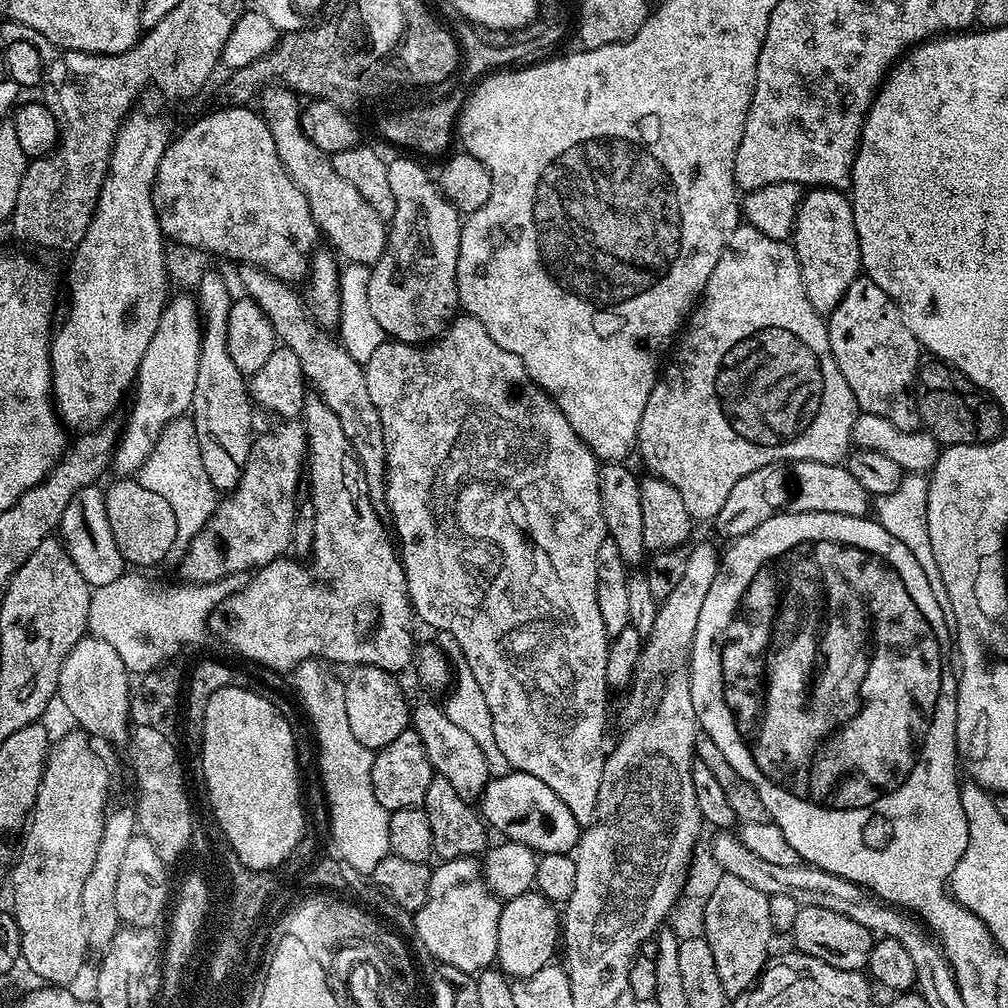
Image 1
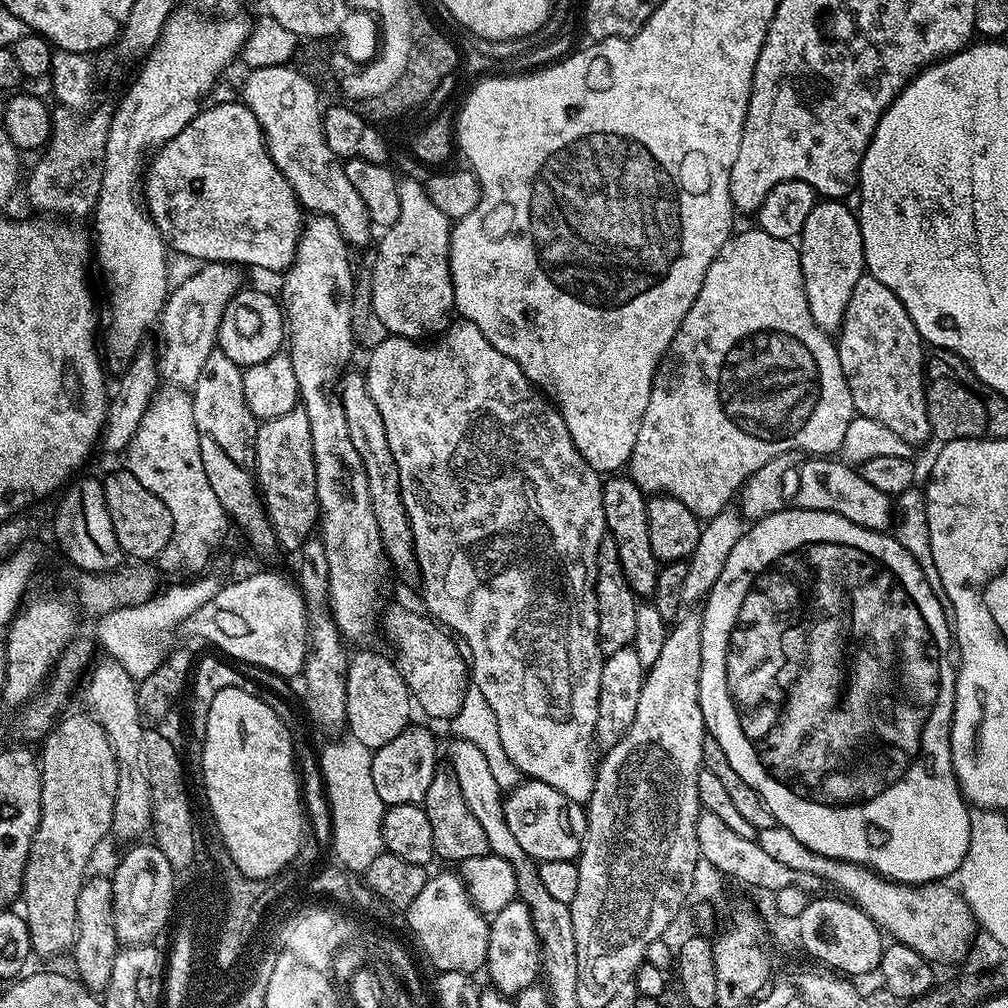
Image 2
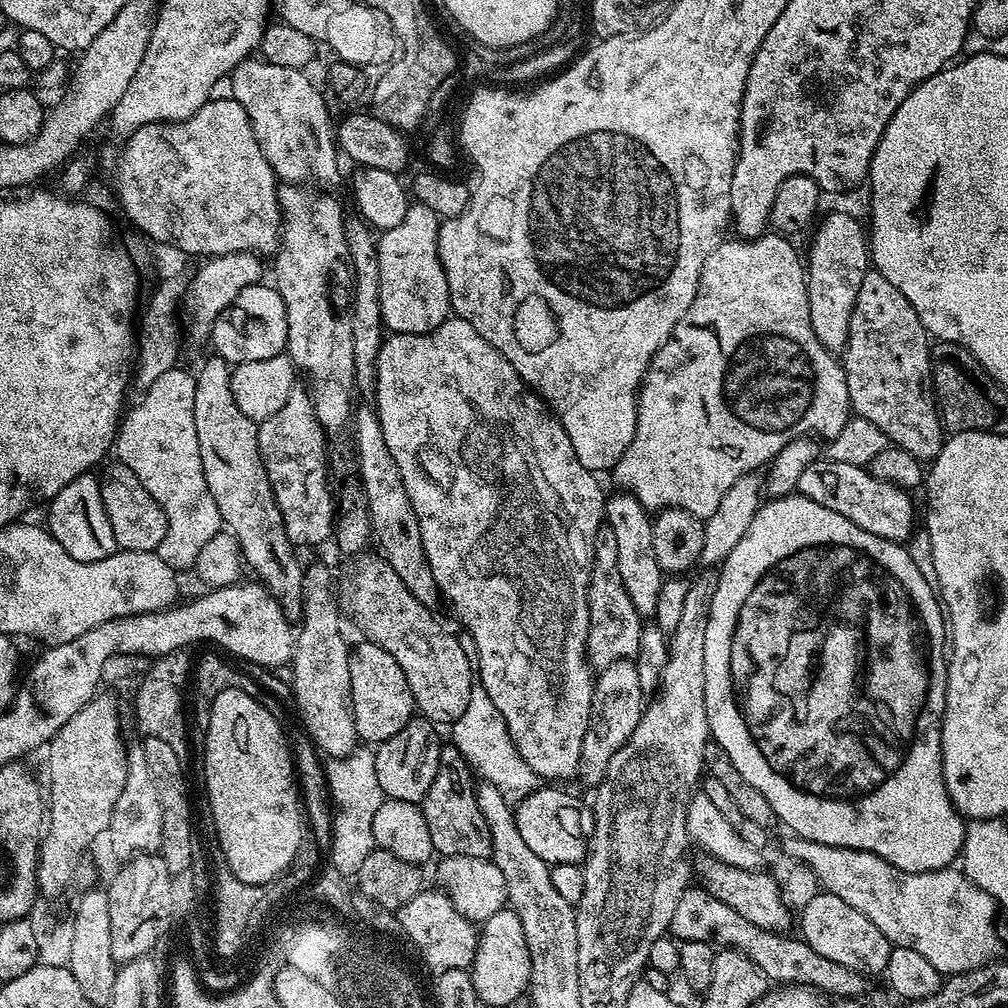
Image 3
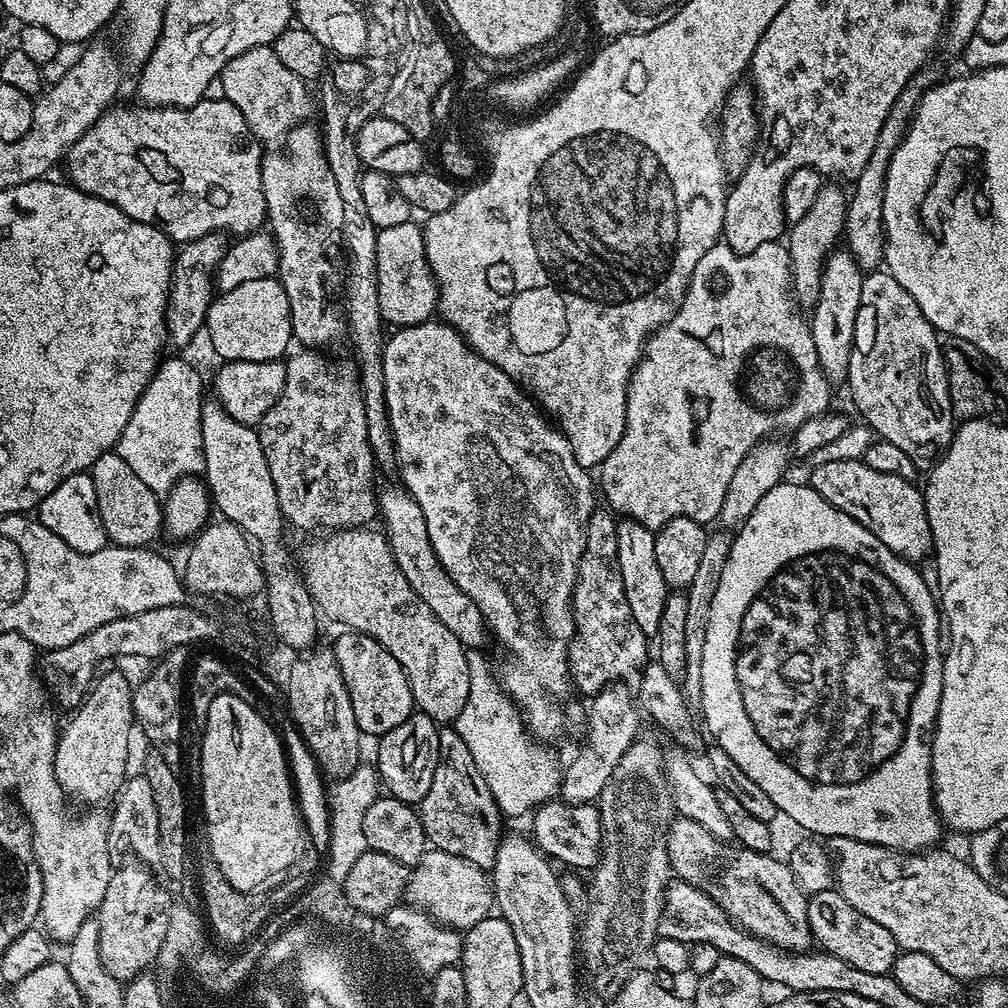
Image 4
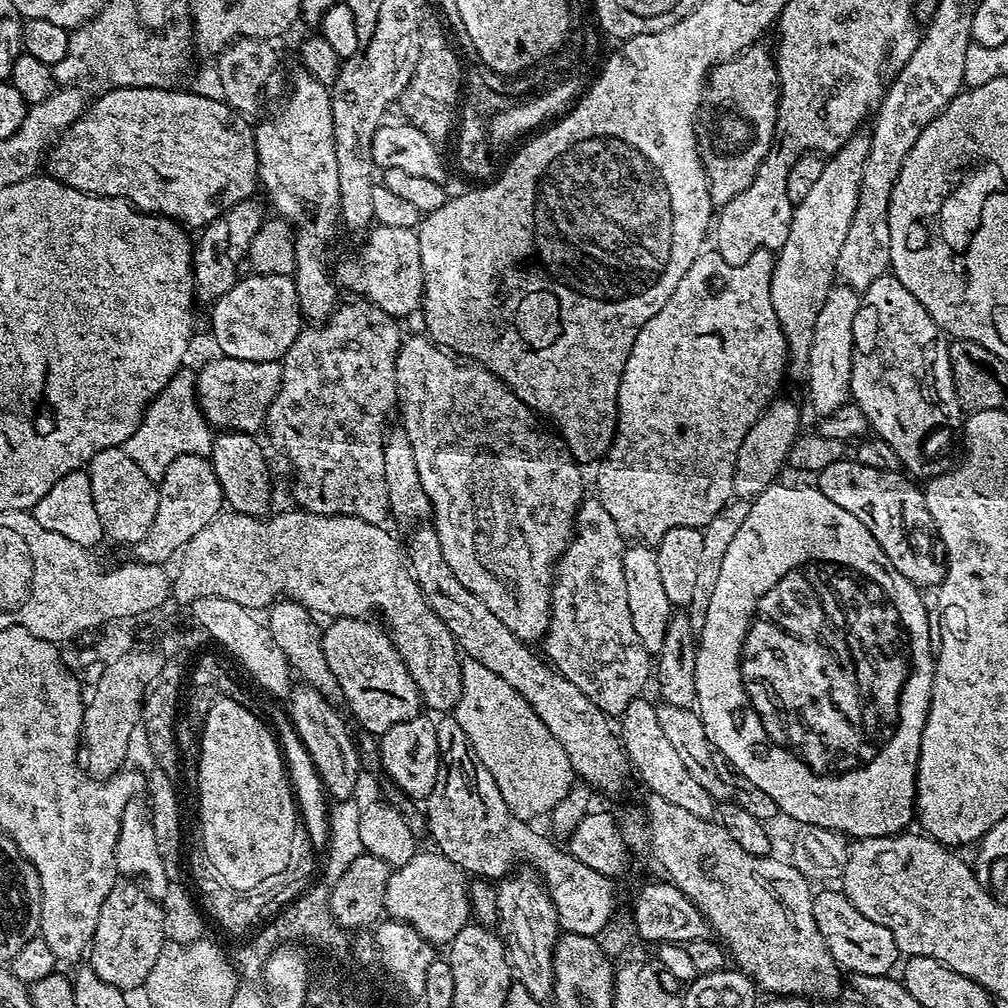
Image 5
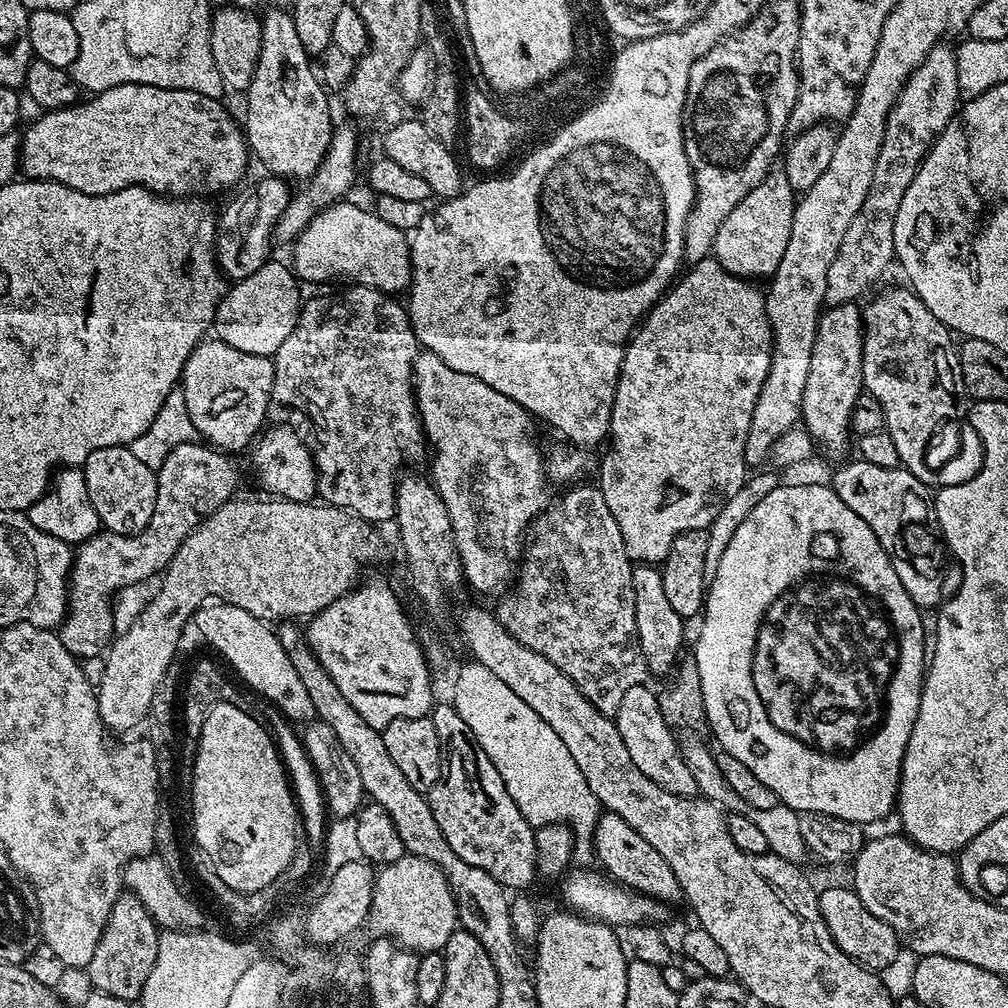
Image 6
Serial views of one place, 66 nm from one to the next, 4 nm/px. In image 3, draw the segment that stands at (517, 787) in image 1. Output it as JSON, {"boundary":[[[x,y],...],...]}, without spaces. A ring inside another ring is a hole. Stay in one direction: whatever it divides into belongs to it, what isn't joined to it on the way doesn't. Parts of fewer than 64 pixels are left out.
{"boundary":[[[541,786],[514,808],[518,831],[522,834],[523,841],[549,866],[580,864],[588,854],[588,842],[592,839],[594,830],[591,807],[560,788],[563,787]]]}

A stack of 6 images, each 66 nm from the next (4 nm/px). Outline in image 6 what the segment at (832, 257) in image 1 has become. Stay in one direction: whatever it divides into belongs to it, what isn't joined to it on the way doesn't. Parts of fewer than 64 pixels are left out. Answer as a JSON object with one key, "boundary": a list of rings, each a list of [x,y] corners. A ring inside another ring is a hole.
{"boundary":[[[859,303],[825,307],[820,313],[814,354],[810,358],[810,374],[806,377],[806,391],[802,393],[800,418],[804,429],[812,436],[812,443],[828,456],[840,456],[848,448],[848,436],[852,432],[852,415],[858,398],[864,392],[862,378],[862,346],[864,345],[864,317]]]}

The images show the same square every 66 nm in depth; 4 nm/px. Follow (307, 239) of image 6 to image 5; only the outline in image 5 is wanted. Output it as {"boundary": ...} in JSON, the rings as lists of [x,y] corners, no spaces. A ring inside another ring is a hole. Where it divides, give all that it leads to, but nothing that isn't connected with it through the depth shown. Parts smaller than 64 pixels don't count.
{"boundary":[[[376,226],[368,234],[357,256],[342,261],[337,268],[335,265],[334,279],[337,285],[341,289],[349,288],[356,292],[352,294],[363,293],[369,302],[377,304],[391,316],[403,318],[411,312],[419,313],[424,302],[424,279],[422,250],[418,246],[416,232],[398,226]]]}

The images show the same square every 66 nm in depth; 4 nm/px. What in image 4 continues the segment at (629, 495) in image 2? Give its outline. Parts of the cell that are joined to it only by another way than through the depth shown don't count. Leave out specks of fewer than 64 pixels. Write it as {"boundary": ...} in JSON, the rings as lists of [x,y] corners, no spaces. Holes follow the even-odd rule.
{"boundary":[[[621,519],[616,525],[618,534],[618,570],[622,574],[622,586],[626,590],[626,602],[630,602],[630,614],[634,614],[634,622],[638,622],[638,630],[649,638],[660,635],[662,608],[666,606],[669,586],[666,578],[662,578],[662,569],[658,566],[658,557],[654,555],[656,532],[642,526],[642,522]]]}

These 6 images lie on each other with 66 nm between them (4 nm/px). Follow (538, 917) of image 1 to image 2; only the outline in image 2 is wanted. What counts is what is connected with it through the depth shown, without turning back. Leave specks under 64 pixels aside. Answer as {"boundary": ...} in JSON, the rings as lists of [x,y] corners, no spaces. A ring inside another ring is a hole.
{"boundary":[[[519,898],[512,900],[510,906],[502,906],[491,917],[488,929],[488,962],[486,973],[491,987],[512,998],[516,993],[526,990],[537,983],[541,975],[541,948],[538,934],[535,933],[531,912]],[[537,975],[537,977],[536,977]]]}

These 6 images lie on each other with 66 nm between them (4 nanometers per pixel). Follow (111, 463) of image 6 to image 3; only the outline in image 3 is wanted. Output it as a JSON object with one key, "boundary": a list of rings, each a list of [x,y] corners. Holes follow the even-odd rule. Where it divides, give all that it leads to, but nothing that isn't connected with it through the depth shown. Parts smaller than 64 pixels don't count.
{"boundary":[[[112,462],[104,473],[99,473],[98,479],[102,490],[102,506],[106,506],[106,518],[110,518],[117,549],[155,552],[167,534],[167,518],[163,507],[146,492],[134,471],[124,464]]]}

